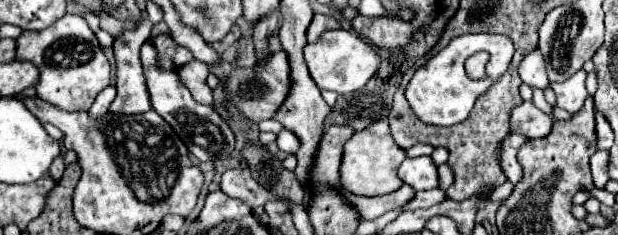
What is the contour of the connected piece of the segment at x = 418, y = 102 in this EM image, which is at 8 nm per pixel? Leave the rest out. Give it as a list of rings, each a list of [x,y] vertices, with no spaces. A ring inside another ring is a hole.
[[[467,33],[453,37],[451,43],[435,53],[423,67],[419,67],[413,75],[413,79],[407,85],[405,97],[415,111],[415,115],[429,125],[439,125],[439,123],[461,123],[469,117],[477,97],[487,93],[487,89],[507,71],[511,57],[513,57],[513,43],[505,35],[495,35],[495,33]],[[477,51],[487,51],[491,55],[487,63],[487,77],[481,81],[473,81],[465,75],[463,63],[467,57],[471,57]]]

